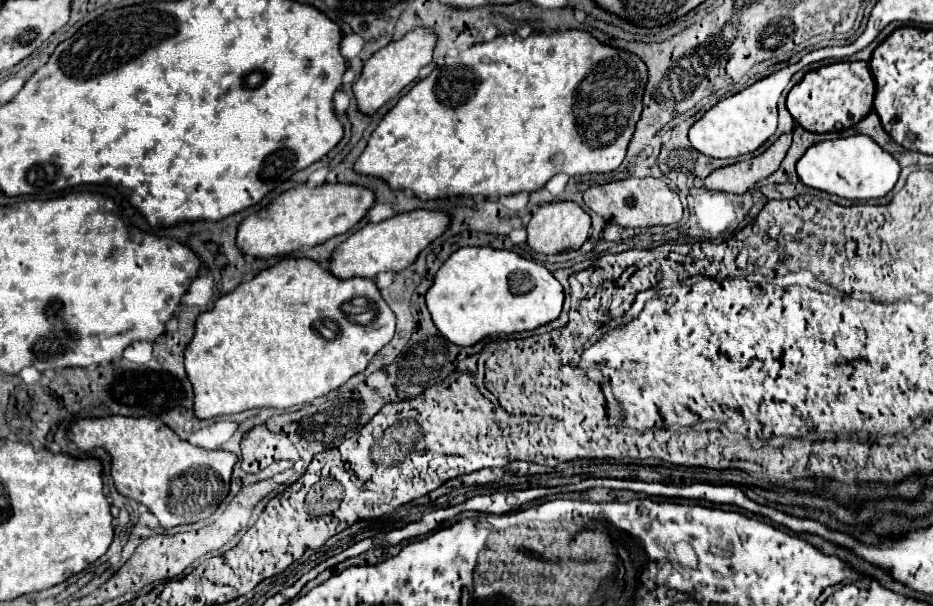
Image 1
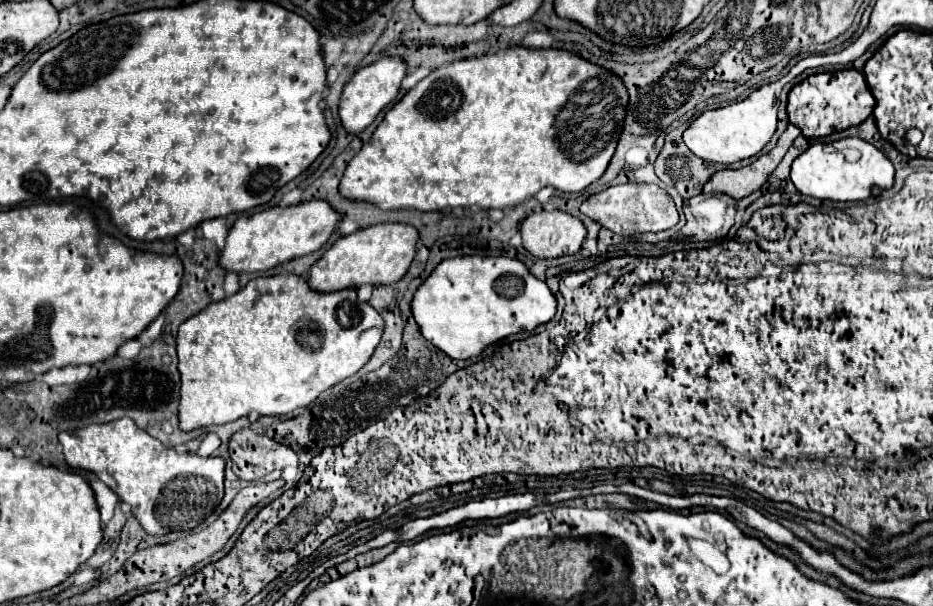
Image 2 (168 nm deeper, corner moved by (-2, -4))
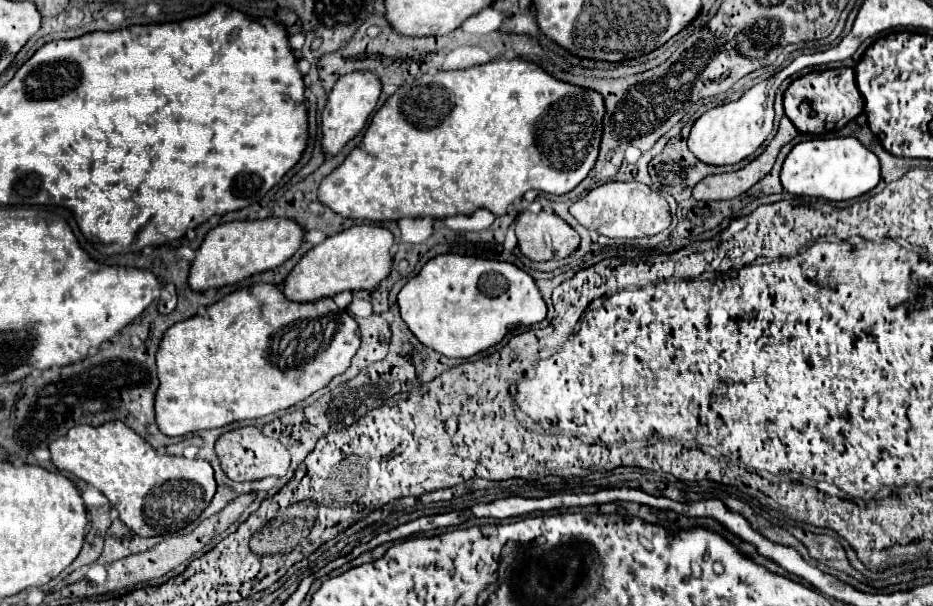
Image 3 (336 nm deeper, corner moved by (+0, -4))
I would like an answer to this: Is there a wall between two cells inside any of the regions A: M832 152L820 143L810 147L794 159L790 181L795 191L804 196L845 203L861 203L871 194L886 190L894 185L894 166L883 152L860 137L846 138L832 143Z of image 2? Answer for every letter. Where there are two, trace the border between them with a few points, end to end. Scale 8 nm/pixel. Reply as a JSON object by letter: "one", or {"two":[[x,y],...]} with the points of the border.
{"A":"one"}

